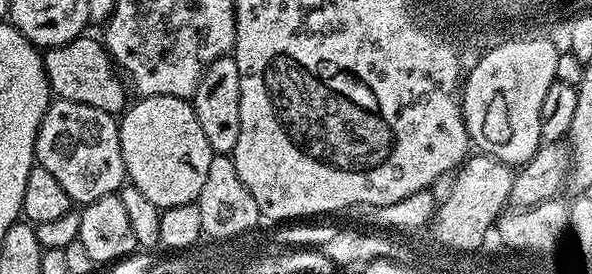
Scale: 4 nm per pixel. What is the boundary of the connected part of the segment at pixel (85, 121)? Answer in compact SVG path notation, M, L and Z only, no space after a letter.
M55 97L50 107L44 112L44 120L38 129L34 156L37 165L48 168L52 176L68 192L71 203L85 204L95 202L109 194L118 194L122 187L127 185L124 156L120 152L119 119L115 115L104 112L100 108L92 108L92 104L80 104L76 100L64 100Z

